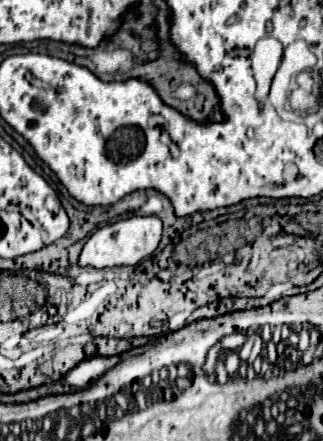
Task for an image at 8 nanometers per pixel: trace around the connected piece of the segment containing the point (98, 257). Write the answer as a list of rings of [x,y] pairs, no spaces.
[[[131,216],[131,218],[123,218],[123,220],[117,220],[117,222],[99,228],[99,230],[95,231],[95,234],[89,237],[80,253],[78,264],[80,266],[95,266],[96,269],[125,265],[135,266],[157,250],[159,240],[161,240],[161,220],[157,216]]]

